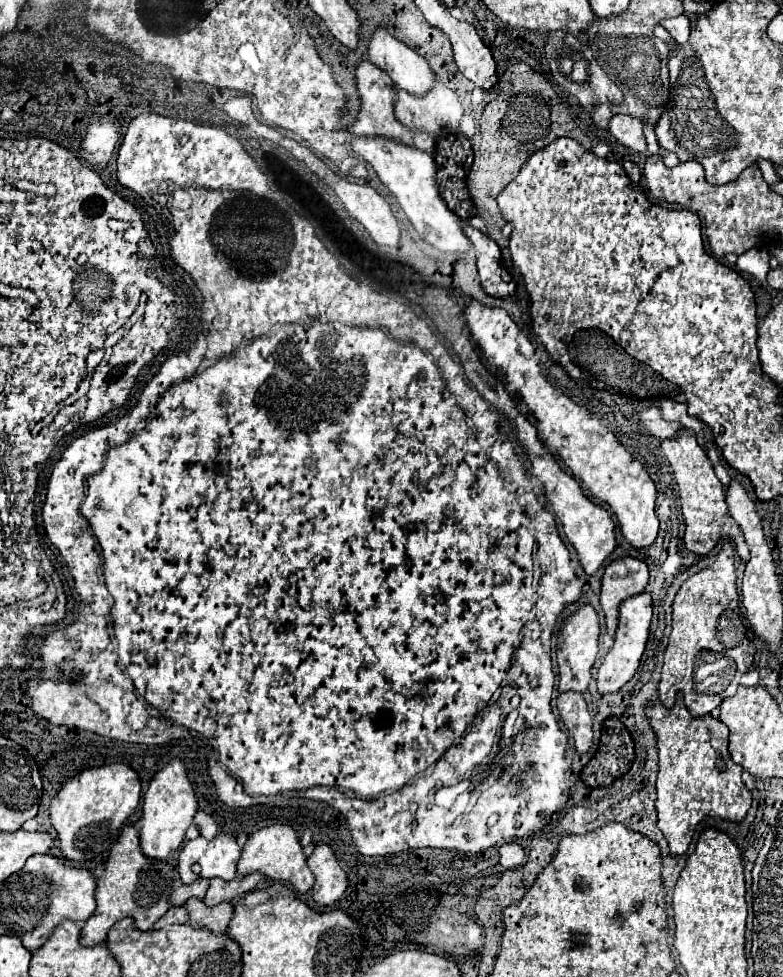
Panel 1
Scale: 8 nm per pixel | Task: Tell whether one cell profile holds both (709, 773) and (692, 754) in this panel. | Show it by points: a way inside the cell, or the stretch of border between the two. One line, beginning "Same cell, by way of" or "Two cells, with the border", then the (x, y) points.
Same cell, by way of (696, 769)

